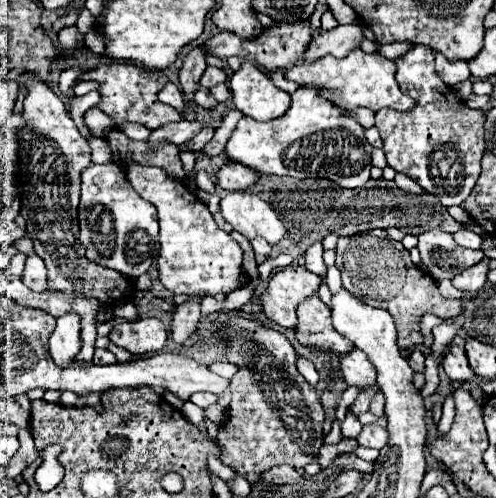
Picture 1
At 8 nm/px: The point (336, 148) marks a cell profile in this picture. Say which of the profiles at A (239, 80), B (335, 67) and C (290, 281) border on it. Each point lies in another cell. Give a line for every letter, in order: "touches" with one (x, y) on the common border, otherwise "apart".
A: touches (270, 119)
B: touches (325, 97)
C: apart

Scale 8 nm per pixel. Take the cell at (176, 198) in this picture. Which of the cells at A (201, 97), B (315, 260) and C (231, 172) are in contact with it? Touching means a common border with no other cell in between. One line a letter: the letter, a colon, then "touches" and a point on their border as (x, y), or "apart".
A: apart
B: apart
C: apart

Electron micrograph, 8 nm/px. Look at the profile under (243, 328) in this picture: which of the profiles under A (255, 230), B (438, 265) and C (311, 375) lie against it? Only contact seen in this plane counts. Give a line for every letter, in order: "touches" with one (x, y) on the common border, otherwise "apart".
A: apart
B: apart
C: touches (302, 375)

